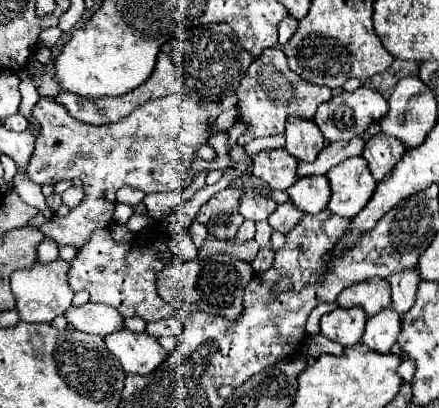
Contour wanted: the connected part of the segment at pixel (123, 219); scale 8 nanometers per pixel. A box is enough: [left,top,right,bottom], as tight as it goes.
[113,203,134,225]

